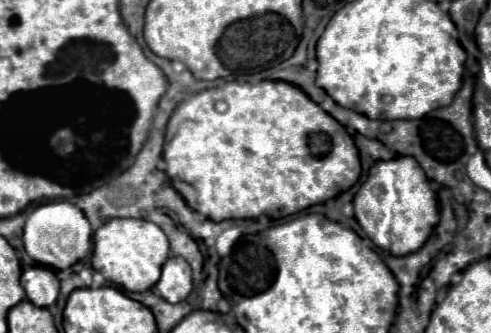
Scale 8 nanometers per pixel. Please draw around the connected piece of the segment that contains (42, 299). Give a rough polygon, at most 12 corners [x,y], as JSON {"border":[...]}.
{"border":[[47,267],[23,271],[21,285],[37,307],[51,307],[59,279]]}

